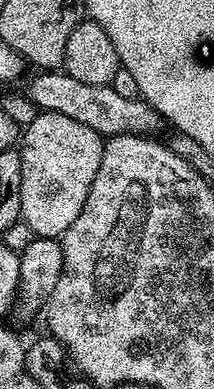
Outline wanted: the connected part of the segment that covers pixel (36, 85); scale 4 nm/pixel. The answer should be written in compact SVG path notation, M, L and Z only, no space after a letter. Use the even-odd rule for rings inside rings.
M63 69L54 71L41 70L28 83L26 94L40 111L62 113L62 117L71 117L74 121L82 121L82 125L90 125L102 137L113 135L155 136L156 130L162 127L158 112L145 99L131 99L114 93L110 85L85 85L70 77Z

